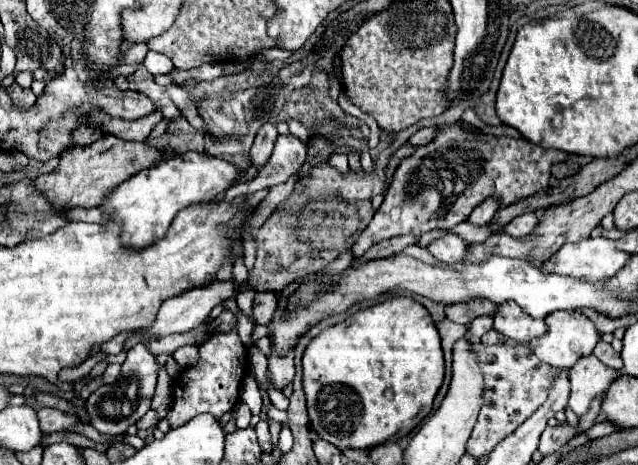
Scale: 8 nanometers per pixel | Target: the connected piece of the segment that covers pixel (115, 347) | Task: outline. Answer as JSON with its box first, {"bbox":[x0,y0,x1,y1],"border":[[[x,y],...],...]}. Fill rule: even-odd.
{"bbox":[101,331,133,355],"border":[[[131,331],[131,333],[119,333],[119,335],[115,335],[111,341],[103,343],[103,345],[101,345],[101,351],[103,351],[103,353],[109,353],[109,355],[121,353],[121,349],[123,349],[123,345],[125,345],[125,341],[127,341],[129,337],[133,337],[133,331]]]}

